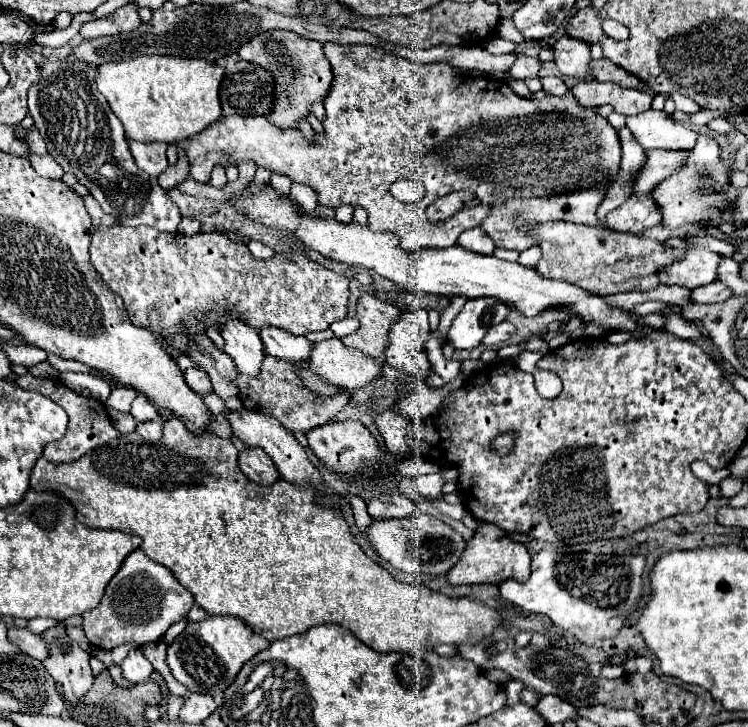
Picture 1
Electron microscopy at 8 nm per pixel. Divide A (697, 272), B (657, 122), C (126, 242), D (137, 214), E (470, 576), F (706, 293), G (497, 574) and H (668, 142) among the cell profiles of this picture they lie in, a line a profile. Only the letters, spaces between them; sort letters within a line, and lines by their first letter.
A
B H
C
D
E G
F

